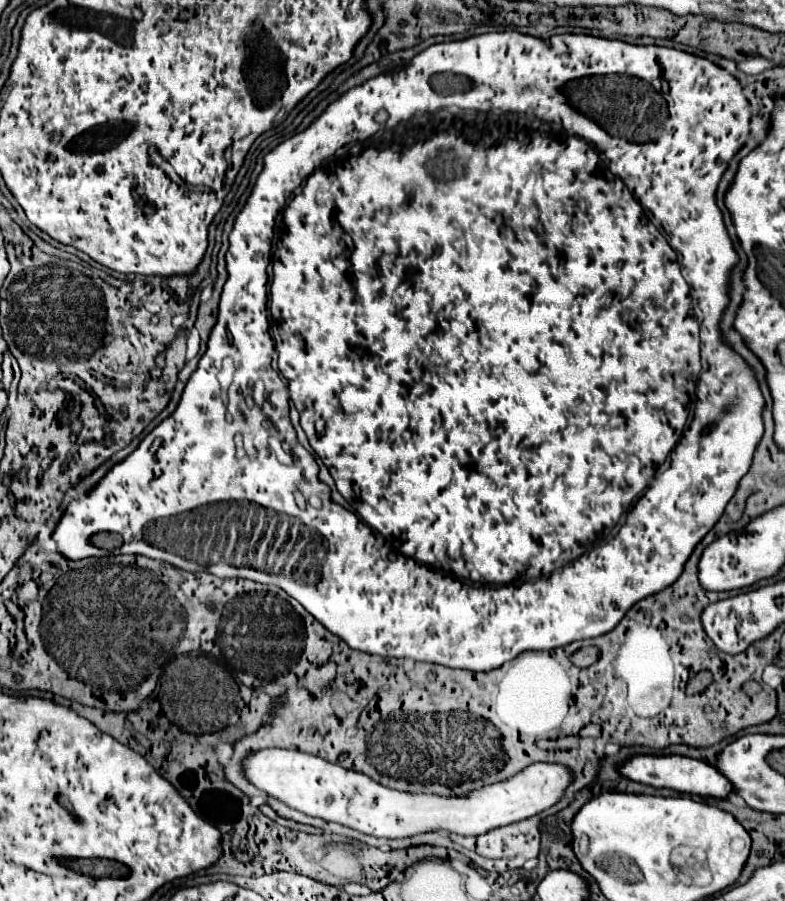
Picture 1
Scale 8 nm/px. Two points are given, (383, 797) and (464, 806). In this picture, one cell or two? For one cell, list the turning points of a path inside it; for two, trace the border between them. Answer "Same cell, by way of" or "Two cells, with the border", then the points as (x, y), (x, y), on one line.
Same cell, by way of (424, 812)

